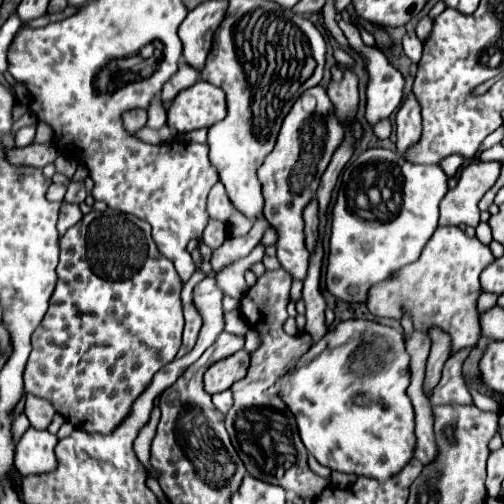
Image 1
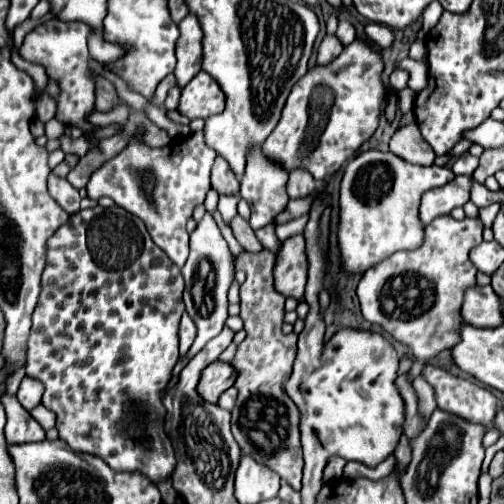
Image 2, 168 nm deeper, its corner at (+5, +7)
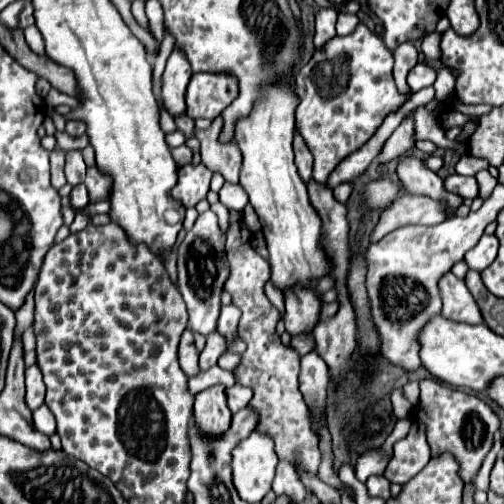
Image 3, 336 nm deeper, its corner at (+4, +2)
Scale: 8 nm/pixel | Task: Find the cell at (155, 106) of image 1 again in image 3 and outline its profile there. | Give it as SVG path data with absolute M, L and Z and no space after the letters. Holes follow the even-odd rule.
M95 166L87 168L87 176L85 176L85 186L89 190L89 200L91 202L101 202L107 200L109 196L109 188L111 188L111 178L101 174Z

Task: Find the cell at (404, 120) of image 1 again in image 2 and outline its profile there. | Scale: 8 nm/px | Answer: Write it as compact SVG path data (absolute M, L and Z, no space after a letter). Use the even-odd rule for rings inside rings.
M414 121L396 129L390 139L390 151L414 165L432 165L436 157L432 147L420 137L420 129Z

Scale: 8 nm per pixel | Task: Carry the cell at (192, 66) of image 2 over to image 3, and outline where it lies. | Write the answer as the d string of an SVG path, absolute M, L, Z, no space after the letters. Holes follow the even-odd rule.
M173 50L167 60L165 72L161 76L161 102L163 108L175 118L177 114L185 114L185 90L191 80L191 66L189 60L181 50Z

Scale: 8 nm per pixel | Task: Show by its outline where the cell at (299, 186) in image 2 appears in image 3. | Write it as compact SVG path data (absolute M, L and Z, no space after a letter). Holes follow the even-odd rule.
M295 130L295 138L293 138L293 150L295 150L295 164L299 170L299 176L309 182L311 178L311 170L313 170L313 156L309 152L309 148L305 146L305 140L301 138L301 134Z

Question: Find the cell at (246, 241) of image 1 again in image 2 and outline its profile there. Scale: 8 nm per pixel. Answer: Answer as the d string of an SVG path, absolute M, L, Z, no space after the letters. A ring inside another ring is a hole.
M260 147L248 155L246 173L240 179L240 197L250 203L252 229L260 229L274 221L288 203L286 195L288 173L280 165L264 157Z

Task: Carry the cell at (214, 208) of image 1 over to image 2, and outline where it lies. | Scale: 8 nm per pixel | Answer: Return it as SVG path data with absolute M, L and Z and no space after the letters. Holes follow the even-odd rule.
M218 155L212 167L212 189L218 191L218 195L236 195L238 193L238 179L230 171L228 163Z

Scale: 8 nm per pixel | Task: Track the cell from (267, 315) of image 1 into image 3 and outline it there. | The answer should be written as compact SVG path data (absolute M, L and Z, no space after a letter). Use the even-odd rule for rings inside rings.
M231 210L229 230L227 230L227 242L225 242L225 254L229 262L229 278L225 280L223 292L231 294L231 304L241 310L241 322L239 322L239 336L247 344L247 350L243 354L241 366L237 366L235 376L237 382L243 386L253 388L251 406L259 414L257 430L267 432L275 440L275 452L279 458L293 460L293 454L299 452L303 464L317 472L317 466L321 462L321 452L317 448L317 434L311 430L309 422L309 408L299 392L299 354L293 348L285 348L275 332L275 326L279 322L277 308L269 302L265 296L265 284L269 280L269 262L261 258L249 244L251 230L247 228L243 220L243 212Z

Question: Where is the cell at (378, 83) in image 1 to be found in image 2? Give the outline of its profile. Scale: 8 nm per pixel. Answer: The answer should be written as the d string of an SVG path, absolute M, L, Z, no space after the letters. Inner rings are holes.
M392 71L392 75L388 77L388 83L392 85L392 89L396 93L406 87L406 81L408 81L408 73L406 71Z

